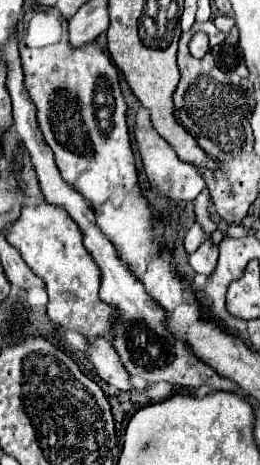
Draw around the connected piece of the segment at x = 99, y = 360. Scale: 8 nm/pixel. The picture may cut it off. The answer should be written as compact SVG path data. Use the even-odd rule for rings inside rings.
M94 340L86 350L90 362L96 366L96 372L102 380L106 380L110 386L118 388L120 392L132 390L130 386L130 374L126 372L124 364L120 362L116 350L110 350L108 340Z

